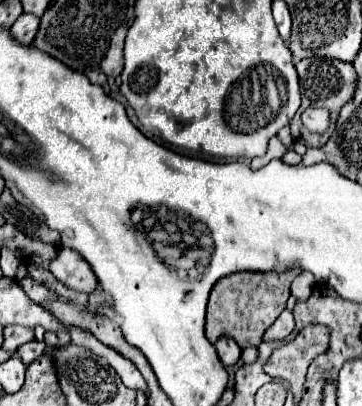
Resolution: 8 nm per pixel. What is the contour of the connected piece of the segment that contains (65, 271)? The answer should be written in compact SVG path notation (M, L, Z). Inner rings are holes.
M61 248L49 270L61 280L65 286L79 290L79 292L95 292L97 290L97 276L89 268L89 262L79 252L73 252L69 248Z

